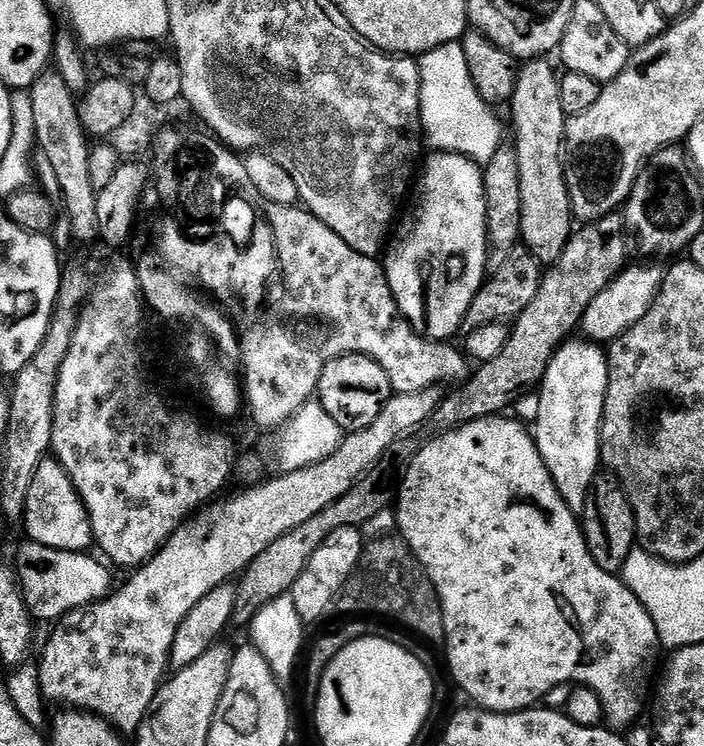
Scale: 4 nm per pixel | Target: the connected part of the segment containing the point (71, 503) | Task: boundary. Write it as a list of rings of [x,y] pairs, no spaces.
[[[46,458],[34,470],[34,482],[30,482],[28,497],[24,503],[22,527],[28,531],[27,539],[54,550],[87,553],[93,547],[92,527],[86,506],[66,470],[55,458]]]

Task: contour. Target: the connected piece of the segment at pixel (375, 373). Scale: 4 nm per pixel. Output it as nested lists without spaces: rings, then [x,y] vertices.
[[[339,356],[329,362],[320,375],[318,401],[326,413],[330,414],[334,424],[345,433],[357,432],[370,426],[370,422],[374,422],[374,418],[382,414],[386,402],[393,395],[392,383],[386,370],[382,370],[382,366],[378,366],[378,362],[374,362],[369,356]]]

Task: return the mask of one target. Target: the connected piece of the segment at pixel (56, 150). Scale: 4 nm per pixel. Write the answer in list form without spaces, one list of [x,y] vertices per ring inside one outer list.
[[[49,70],[38,77],[30,95],[33,102],[36,143],[39,151],[44,151],[44,156],[56,175],[59,191],[62,194],[78,192],[78,198],[84,200],[86,190],[82,190],[82,172],[90,172],[90,136],[80,121],[81,109],[78,107],[77,97],[67,88],[64,77],[56,70]]]

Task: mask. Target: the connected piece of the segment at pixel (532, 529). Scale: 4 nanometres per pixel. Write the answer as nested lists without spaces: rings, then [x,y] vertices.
[[[499,414],[487,416],[481,420],[470,421],[454,431],[444,434],[434,442],[430,442],[425,449],[422,449],[412,459],[407,461],[408,469],[404,472],[404,481],[398,484],[398,499],[394,504],[394,513],[396,512],[396,520],[400,523],[399,535],[406,541],[412,553],[420,559],[420,565],[424,567],[430,579],[434,582],[436,592],[440,595],[440,605],[444,611],[444,640],[448,644],[448,668],[452,671],[452,676],[456,679],[456,684],[469,696],[473,705],[479,706],[485,712],[522,712],[525,708],[530,708],[541,703],[540,700],[547,692],[555,690],[559,684],[571,684],[592,688],[593,691],[600,696],[601,702],[604,704],[604,710],[609,721],[617,720],[620,724],[628,724],[640,712],[640,691],[644,688],[644,679],[648,676],[648,660],[652,660],[656,656],[656,651],[661,651],[662,645],[660,642],[660,634],[654,624],[654,618],[650,616],[646,610],[646,606],[639,600],[633,592],[631,592],[624,583],[623,579],[617,573],[607,572],[598,566],[598,562],[594,562],[592,551],[588,548],[588,539],[584,536],[584,529],[581,521],[578,519],[577,513],[572,511],[571,506],[564,500],[564,495],[560,493],[559,486],[556,485],[555,478],[552,477],[552,471],[548,468],[548,464],[544,461],[544,456],[540,453],[540,448],[536,444],[533,433],[528,432],[516,420],[507,420],[507,415]]]

